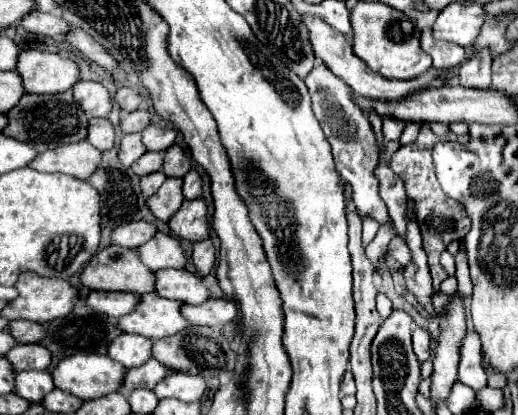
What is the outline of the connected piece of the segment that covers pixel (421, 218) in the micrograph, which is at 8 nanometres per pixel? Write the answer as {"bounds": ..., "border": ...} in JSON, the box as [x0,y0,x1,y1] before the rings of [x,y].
{"bounds":[390,126,470,290],"border":[[[422,126],[416,142],[408,144],[408,146],[402,146],[394,156],[392,156],[392,162],[390,162],[390,168],[404,180],[404,186],[406,186],[406,194],[410,196],[410,200],[414,202],[414,210],[416,210],[416,218],[418,218],[418,224],[420,224],[420,232],[422,232],[422,238],[424,238],[424,250],[428,254],[428,266],[430,266],[430,274],[432,274],[432,286],[434,290],[440,288],[442,280],[448,278],[446,270],[440,266],[438,258],[440,254],[446,250],[446,246],[454,240],[464,240],[468,230],[470,230],[470,218],[466,214],[466,210],[462,208],[460,202],[454,202],[452,198],[448,198],[436,176],[434,176],[434,166],[432,166],[432,146],[438,142],[438,136],[428,128],[428,126]]]}

